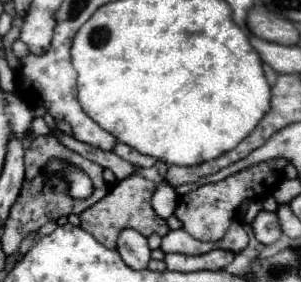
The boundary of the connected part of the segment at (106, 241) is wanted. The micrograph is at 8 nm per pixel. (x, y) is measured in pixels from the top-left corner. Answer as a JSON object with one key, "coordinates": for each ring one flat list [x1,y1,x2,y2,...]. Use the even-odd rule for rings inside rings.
{"coordinates":[[137,173,129,175,127,179,119,181,101,201,97,201,91,209,83,211,81,213,81,227,91,233,101,245,109,247,109,249,115,249,117,245,117,237,123,229,131,227,135,231,139,231,143,237,149,237,153,233,157,235,167,235,169,233,169,227,165,223,165,219,157,217,153,213,153,207,151,207,151,197,155,193,155,183,153,181,147,181,145,177,139,177]]}

